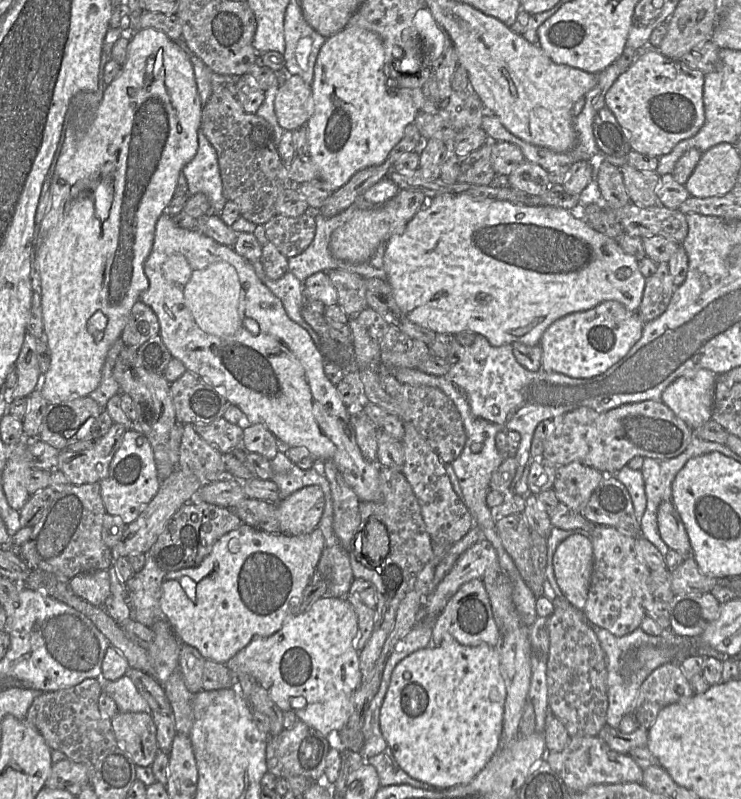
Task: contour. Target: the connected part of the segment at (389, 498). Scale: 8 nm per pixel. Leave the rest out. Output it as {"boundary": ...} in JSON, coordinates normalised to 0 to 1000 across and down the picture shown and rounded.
{"boundary":[[[513,583],[513,608],[517,617],[516,627],[484,630],[487,648],[483,663],[490,663],[499,648],[514,652],[522,662],[526,677],[526,688],[522,697],[509,710],[490,706],[489,691],[479,687],[476,675],[471,687],[474,710],[479,725],[501,727],[509,737],[509,757],[502,795],[484,816],[489,855],[501,849],[518,806],[528,792],[536,770],[537,760],[545,747],[560,736],[561,725],[572,708],[584,698],[583,675],[575,662],[568,636],[555,607],[543,591],[525,584]]]}

